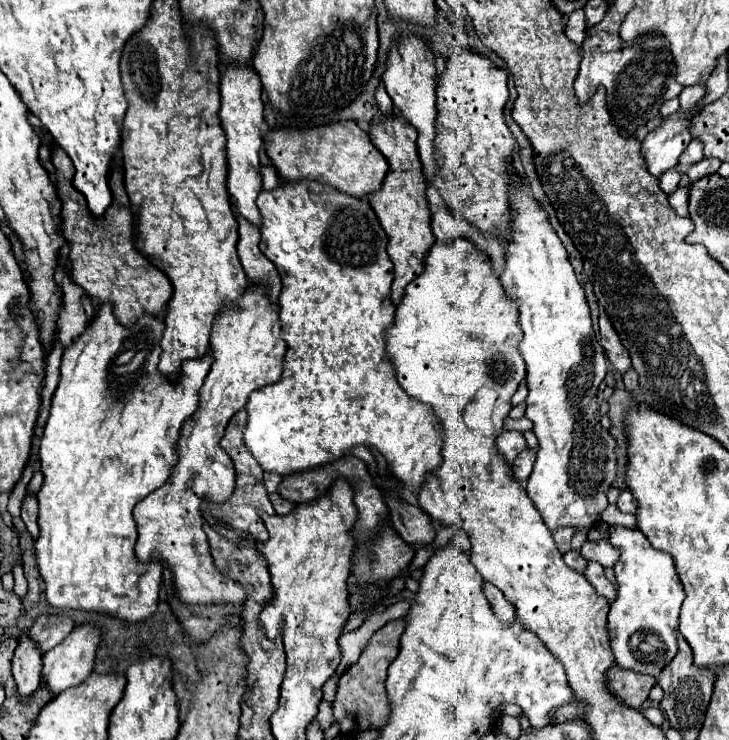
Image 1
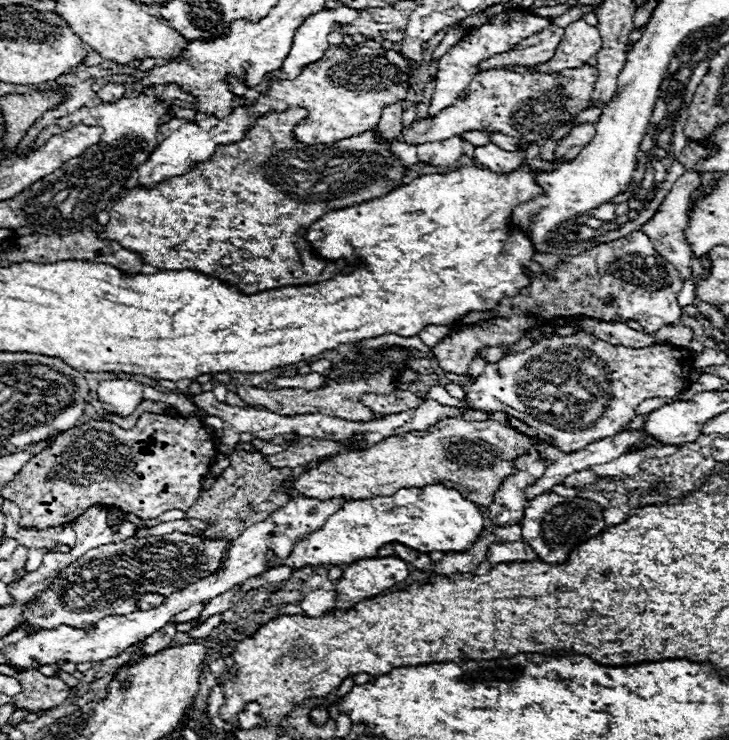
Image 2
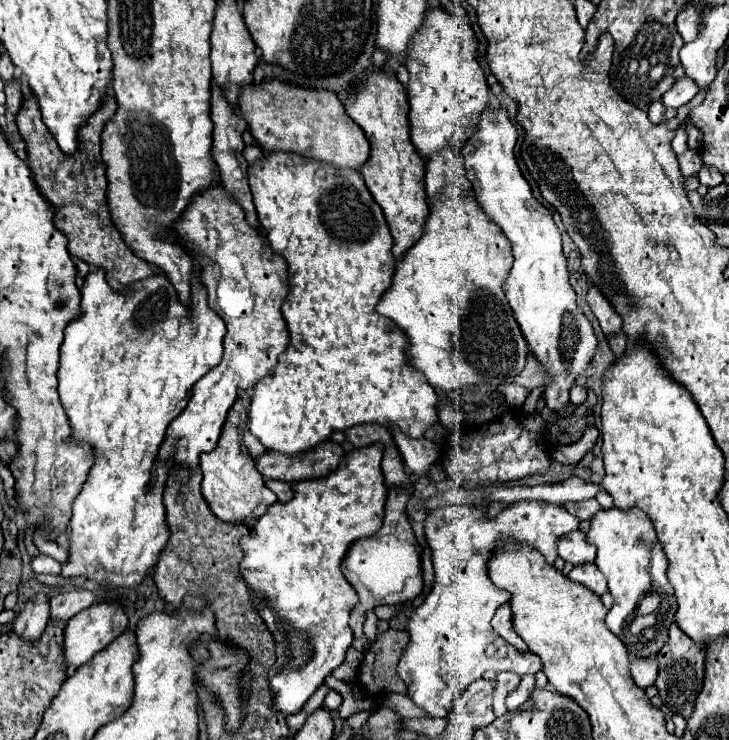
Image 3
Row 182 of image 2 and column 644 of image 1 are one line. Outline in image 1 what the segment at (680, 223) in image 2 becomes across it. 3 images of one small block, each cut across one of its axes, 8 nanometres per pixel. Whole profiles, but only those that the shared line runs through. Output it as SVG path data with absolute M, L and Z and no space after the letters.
M616 664L608 670L608 688L624 700L624 704L632 708L640 708L640 704L648 698L650 688L656 684L654 676L630 672L624 668L618 668Z

